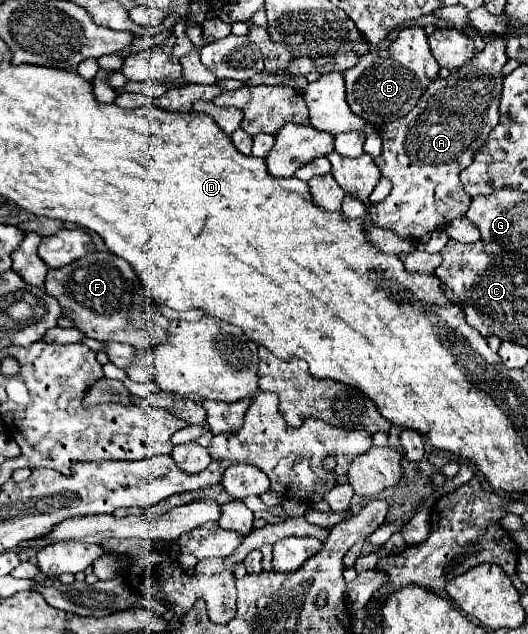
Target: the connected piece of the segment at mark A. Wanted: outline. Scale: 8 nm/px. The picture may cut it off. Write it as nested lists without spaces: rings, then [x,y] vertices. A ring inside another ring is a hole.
[[[494,37],[466,65],[452,71],[446,79],[434,79],[426,87],[426,93],[422,93],[422,101],[418,101],[418,105],[410,113],[406,113],[406,117],[400,117],[398,121],[390,121],[380,127],[384,145],[382,155],[376,157],[374,163],[378,165],[382,177],[392,181],[392,191],[384,201],[380,201],[378,205],[370,205],[368,209],[370,221],[376,227],[390,229],[402,239],[420,239],[434,229],[446,227],[452,219],[466,215],[472,197],[462,189],[460,173],[474,161],[476,151],[484,145],[490,131],[498,125],[502,67],[506,61],[508,57],[504,41],[500,37]]]

